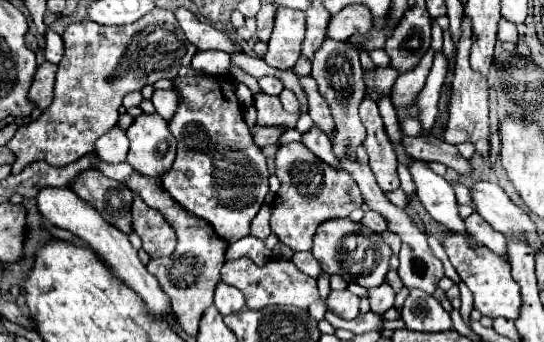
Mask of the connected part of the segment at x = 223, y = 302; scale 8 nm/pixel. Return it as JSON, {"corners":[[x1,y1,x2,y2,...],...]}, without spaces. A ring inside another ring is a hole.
{"corners":[[220,283,216,287,216,295,214,295,214,307,222,313,222,315,232,315,236,311,240,311,244,307,244,297,238,289,232,289,232,285,224,285]]}

